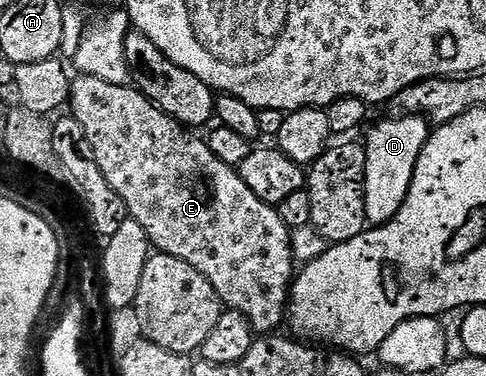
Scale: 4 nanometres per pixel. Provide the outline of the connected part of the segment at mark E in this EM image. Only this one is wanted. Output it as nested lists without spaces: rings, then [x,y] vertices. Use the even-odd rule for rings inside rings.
[[[77,76],[72,82],[70,113],[71,116],[78,119],[78,123],[82,123],[82,131],[86,131],[86,139],[89,149],[92,150],[92,157],[98,163],[98,167],[102,167],[102,175],[106,175],[106,183],[110,183],[110,187],[114,187],[114,191],[118,191],[118,195],[122,195],[122,199],[128,208],[129,218],[137,221],[142,227],[142,231],[146,231],[151,248],[166,255],[174,255],[174,259],[182,259],[193,265],[198,271],[202,271],[202,275],[206,275],[206,279],[210,279],[214,291],[218,291],[221,302],[231,312],[243,315],[251,323],[257,334],[275,334],[279,330],[276,328],[283,321],[285,324],[286,306],[290,301],[290,290],[294,274],[298,269],[297,262],[292,256],[292,235],[286,227],[286,223],[282,223],[279,208],[275,205],[262,203],[262,199],[258,199],[258,195],[254,195],[254,191],[250,191],[250,187],[246,187],[246,183],[241,179],[239,172],[233,166],[222,163],[222,159],[218,159],[218,155],[214,155],[214,151],[210,151],[208,142],[203,136],[191,137],[188,134],[191,132],[185,126],[175,121],[173,117],[167,117],[145,93],[141,93],[135,87],[106,83],[106,79]]]

